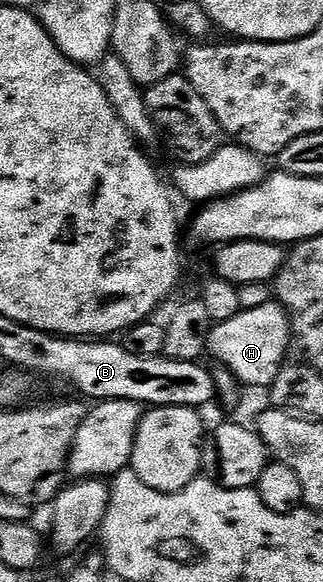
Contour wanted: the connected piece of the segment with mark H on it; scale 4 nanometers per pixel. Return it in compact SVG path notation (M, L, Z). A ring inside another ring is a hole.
M277 302L268 305L260 305L260 309L248 309L239 311L236 317L232 317L223 323L214 323L210 328L210 342L208 344L209 358L214 358L215 364L231 371L242 385L247 388L262 387L268 389L276 381L276 377L282 368L282 362L286 360L286 351L290 348L290 319L286 310Z

